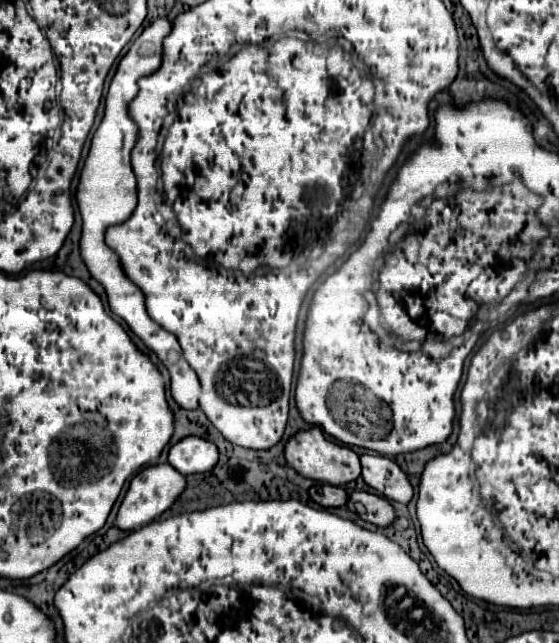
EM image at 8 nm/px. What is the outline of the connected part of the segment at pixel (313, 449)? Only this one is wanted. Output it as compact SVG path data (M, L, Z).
M312 427L308 431L298 431L286 445L286 461L290 467L294 467L300 475L308 477L308 479L314 479L314 481L322 481L322 483L330 483L330 485L346 485L346 483L352 483L360 477L360 457L348 449L348 447L342 447L338 443L332 443L324 437L324 433L318 429L318 427Z

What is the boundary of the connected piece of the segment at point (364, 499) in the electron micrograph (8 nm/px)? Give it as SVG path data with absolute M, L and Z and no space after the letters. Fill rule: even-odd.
M366 491L350 493L346 507L354 513L360 513L358 517L362 521L368 521L368 523L378 525L378 527L388 527L396 519L394 507L384 497L374 495L374 493L366 493Z

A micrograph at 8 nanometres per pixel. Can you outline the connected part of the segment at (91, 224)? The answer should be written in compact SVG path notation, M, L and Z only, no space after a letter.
M166 17L156 19L152 25L148 25L142 31L142 35L132 43L130 51L120 59L116 73L108 87L104 119L92 137L90 153L88 153L82 173L80 173L80 185L78 185L76 199L78 199L78 209L80 209L80 215L84 221L82 237L80 237L80 253L82 253L82 259L90 271L90 275L104 285L112 313L116 317L124 319L130 325L130 329L146 343L146 347L150 351L154 351L158 355L158 359L168 367L170 389L172 389L174 401L184 409L196 409L198 397L202 393L196 371L192 367L188 367L188 363L182 355L182 347L178 345L178 339L150 319L150 315L146 311L146 303L144 303L146 295L142 293L142 289L138 285L134 285L126 277L118 255L104 243L106 229L130 219L130 215L134 213L134 207L138 203L136 175L130 165L130 153L134 149L134 143L138 141L138 125L134 123L134 119L130 119L128 105L138 95L138 79L152 75L162 65L162 39L164 39L164 35L170 35L170 27L172 27L172 23Z

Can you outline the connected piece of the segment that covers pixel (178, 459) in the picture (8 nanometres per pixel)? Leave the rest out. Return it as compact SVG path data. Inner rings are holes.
M186 437L170 449L168 463L182 475L212 471L218 463L218 447L202 437Z

